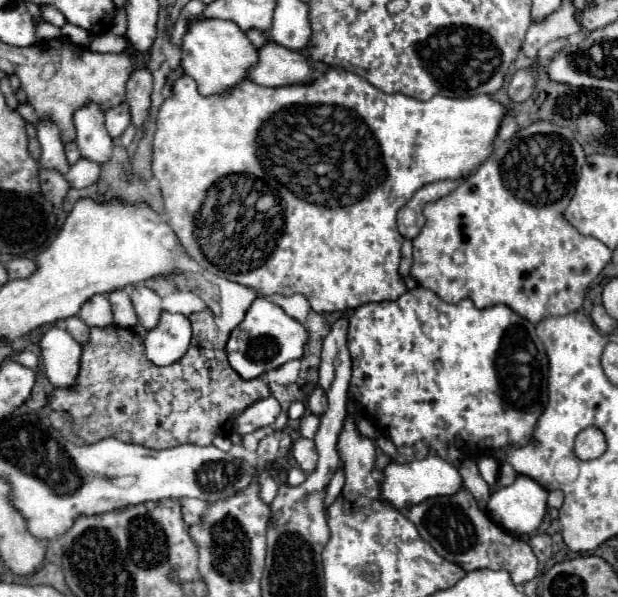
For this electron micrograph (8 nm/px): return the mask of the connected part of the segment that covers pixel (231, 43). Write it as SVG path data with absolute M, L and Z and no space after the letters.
M196 19L182 41L182 67L186 75L196 79L202 95L224 95L238 87L258 63L258 51L248 41L246 33L232 21Z

